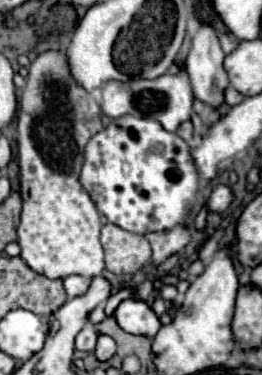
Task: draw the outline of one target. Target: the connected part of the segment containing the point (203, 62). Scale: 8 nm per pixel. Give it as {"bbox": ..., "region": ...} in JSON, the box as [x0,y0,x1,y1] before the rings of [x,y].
{"bbox":[185,23,229,107],"region":[[[203,23],[191,39],[191,51],[185,59],[185,71],[191,79],[195,97],[213,107],[223,103],[223,91],[229,85],[227,73],[223,69],[223,59],[225,53],[219,47],[215,29]]]}

